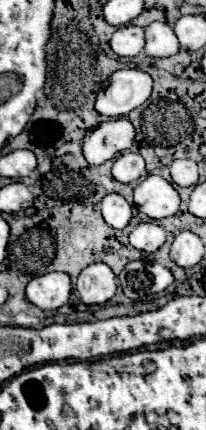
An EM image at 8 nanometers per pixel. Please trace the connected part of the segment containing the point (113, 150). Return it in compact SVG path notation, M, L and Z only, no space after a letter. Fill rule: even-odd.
M126 118L106 120L84 136L84 156L90 164L104 164L134 144L136 128Z

